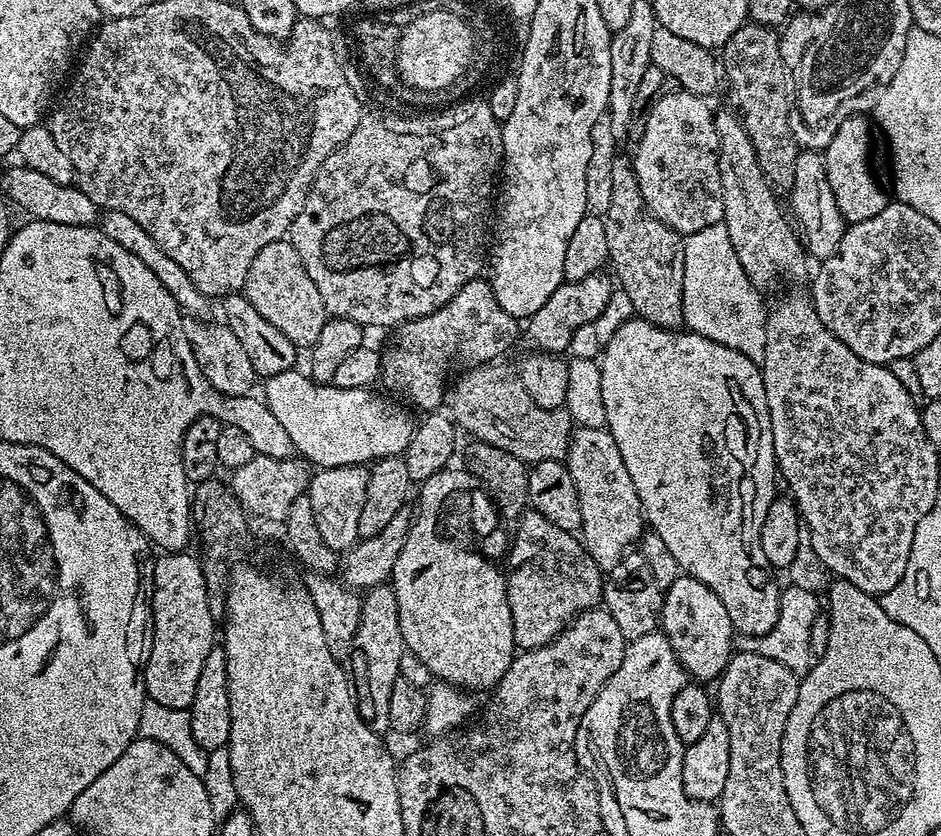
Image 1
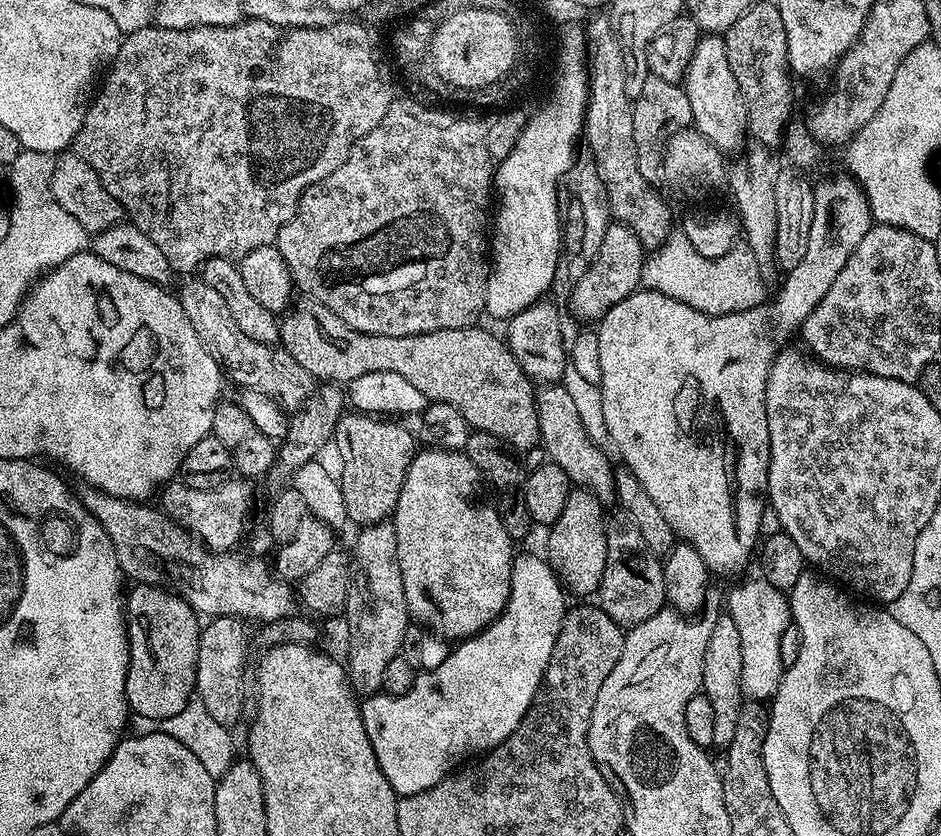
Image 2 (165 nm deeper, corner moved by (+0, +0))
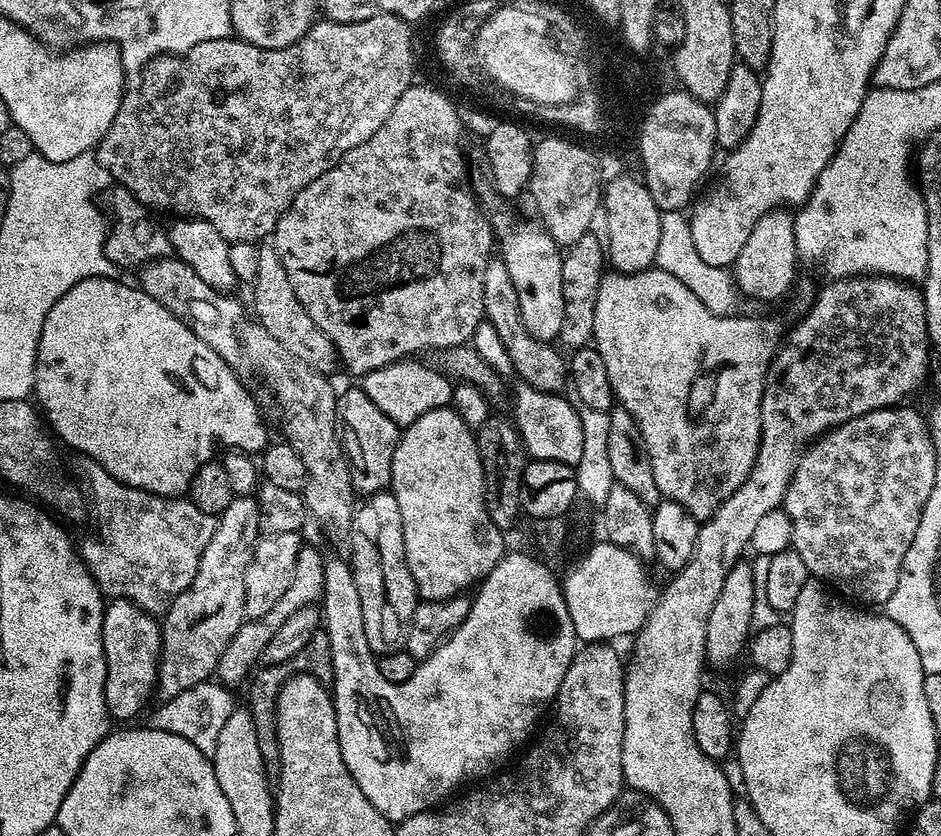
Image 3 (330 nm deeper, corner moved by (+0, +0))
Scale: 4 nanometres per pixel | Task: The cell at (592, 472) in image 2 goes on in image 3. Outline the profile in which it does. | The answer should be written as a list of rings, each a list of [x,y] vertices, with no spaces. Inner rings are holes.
[[[489,259],[486,266],[486,278],[482,281],[482,306],[484,320],[494,326],[513,364],[513,373],[521,381],[536,387],[540,391],[563,393],[569,383],[568,366],[565,357],[560,357],[551,343],[534,338],[530,330],[522,322],[522,314],[518,310],[518,294],[514,294],[514,282],[506,270],[503,260]]]

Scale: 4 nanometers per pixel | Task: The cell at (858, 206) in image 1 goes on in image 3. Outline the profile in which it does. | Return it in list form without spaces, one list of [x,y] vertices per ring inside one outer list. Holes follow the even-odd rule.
[[[655,266],[645,270],[645,272],[618,272],[615,270],[605,271],[600,277],[600,285],[598,286],[598,296],[594,302],[594,330],[592,331],[592,339],[594,347],[598,350],[598,354],[602,354],[602,362],[606,366],[606,374],[610,374],[610,386],[612,387],[613,397],[629,412],[634,418],[634,422],[640,431],[640,437],[644,443],[646,454],[650,458],[650,466],[654,470],[654,482],[658,486],[661,497],[666,500],[673,500],[683,506],[697,522],[703,522],[712,517],[718,510],[718,506],[726,498],[730,498],[730,494],[734,494],[734,490],[738,490],[738,486],[742,486],[742,482],[746,482],[746,478],[750,474],[750,470],[756,461],[758,454],[758,446],[760,445],[760,407],[762,406],[762,394],[764,393],[764,378],[768,374],[768,365],[777,354],[782,343],[782,332],[780,336],[780,324],[776,320],[763,320],[760,316],[740,316],[741,314],[733,314],[731,316],[719,316],[710,310],[706,310],[706,306],[702,306],[702,302],[698,302],[698,298],[692,293],[683,282],[678,282],[678,278],[674,278],[674,274],[666,274]]]

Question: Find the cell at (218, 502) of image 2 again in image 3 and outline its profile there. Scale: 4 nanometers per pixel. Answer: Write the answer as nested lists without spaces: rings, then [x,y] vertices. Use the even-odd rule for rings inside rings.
[[[85,459],[83,463],[84,480],[96,515],[96,536],[79,541],[81,560],[105,597],[129,600],[148,615],[163,617],[174,598],[194,582],[217,517],[202,514],[187,498],[155,496],[122,484],[93,460]]]

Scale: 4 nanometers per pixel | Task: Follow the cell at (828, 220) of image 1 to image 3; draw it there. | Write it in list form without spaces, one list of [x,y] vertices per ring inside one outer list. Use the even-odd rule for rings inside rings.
[[[777,210],[767,212],[750,230],[746,246],[738,254],[734,265],[736,287],[752,300],[776,300],[788,292],[792,278],[796,274],[798,257],[794,242],[794,216],[791,211]]]

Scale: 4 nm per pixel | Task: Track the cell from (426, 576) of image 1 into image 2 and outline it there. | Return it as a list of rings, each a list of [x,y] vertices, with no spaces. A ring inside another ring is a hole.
[[[428,446],[417,451],[416,456],[410,462],[410,466],[406,470],[406,482],[402,482],[402,494],[398,494],[398,502],[396,503],[396,511],[394,513],[394,523],[396,525],[396,537],[398,538],[398,566],[402,570],[402,586],[406,594],[406,606],[408,607],[408,615],[415,623],[422,624],[437,632],[439,636],[447,638],[452,642],[467,640],[470,636],[483,630],[491,620],[499,616],[508,601],[510,588],[510,574],[512,573],[512,562],[514,559],[514,542],[506,534],[506,530],[502,526],[502,522],[498,518],[495,507],[489,503],[485,508],[476,508],[476,504],[472,504],[472,500],[476,500],[476,492],[482,487],[482,481],[478,470],[470,463],[467,455],[460,450],[449,450],[447,448],[438,448]]]

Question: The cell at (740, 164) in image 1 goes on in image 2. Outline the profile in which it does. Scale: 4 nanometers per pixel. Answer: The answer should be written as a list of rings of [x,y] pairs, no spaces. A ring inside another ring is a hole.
[[[701,35],[694,50],[694,58],[690,58],[690,66],[682,81],[682,96],[683,99],[688,99],[688,108],[692,111],[693,122],[696,123],[693,124],[695,131],[702,133],[725,154],[736,151],[739,153],[745,147],[750,136],[746,98],[742,98],[742,90],[730,70],[723,35]]]

